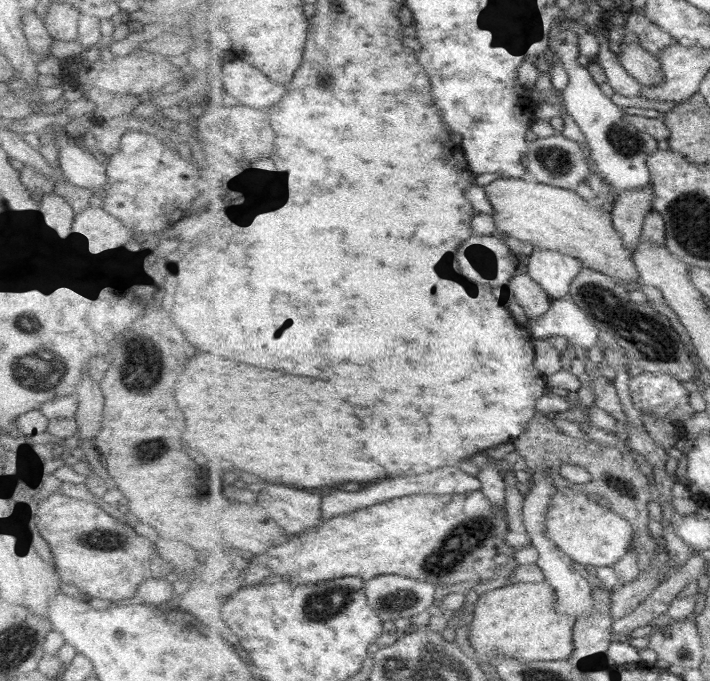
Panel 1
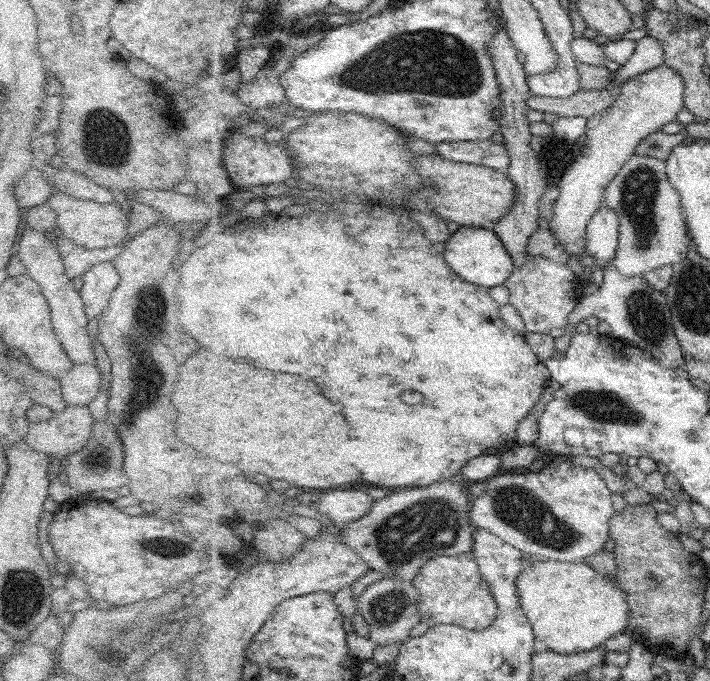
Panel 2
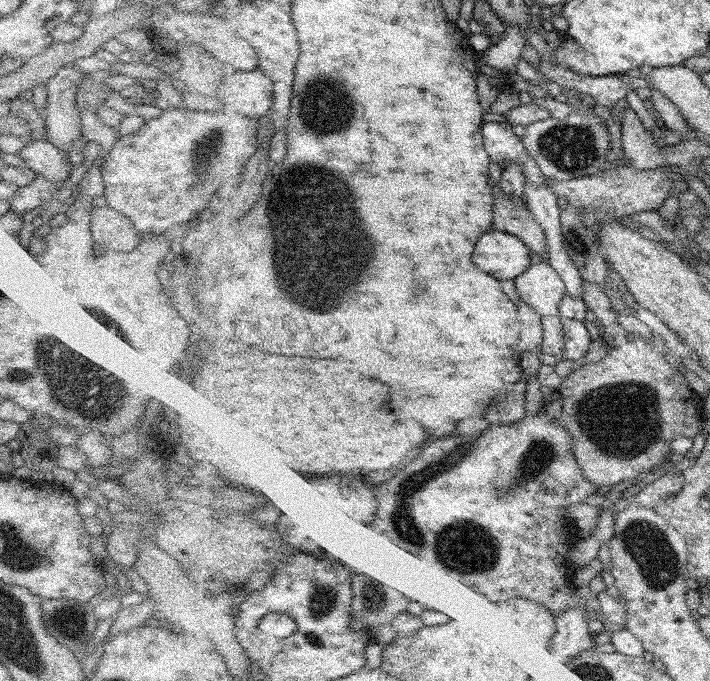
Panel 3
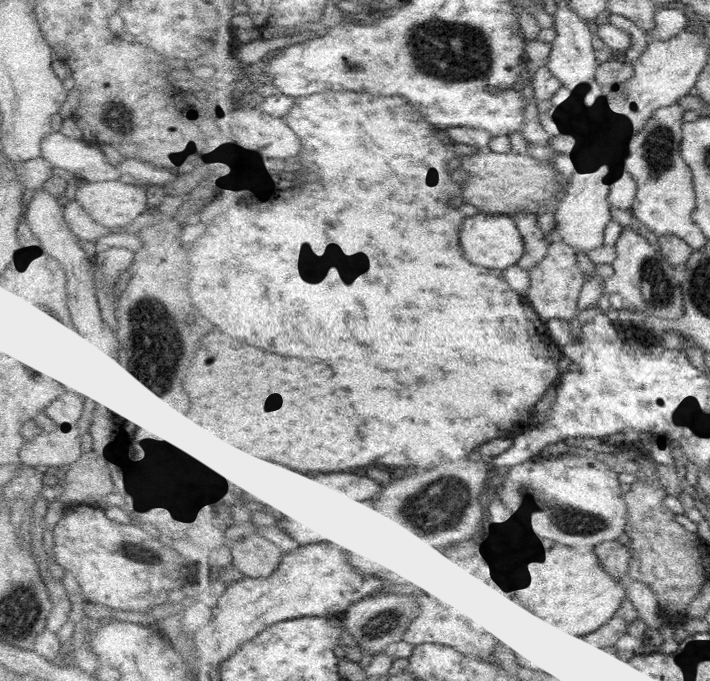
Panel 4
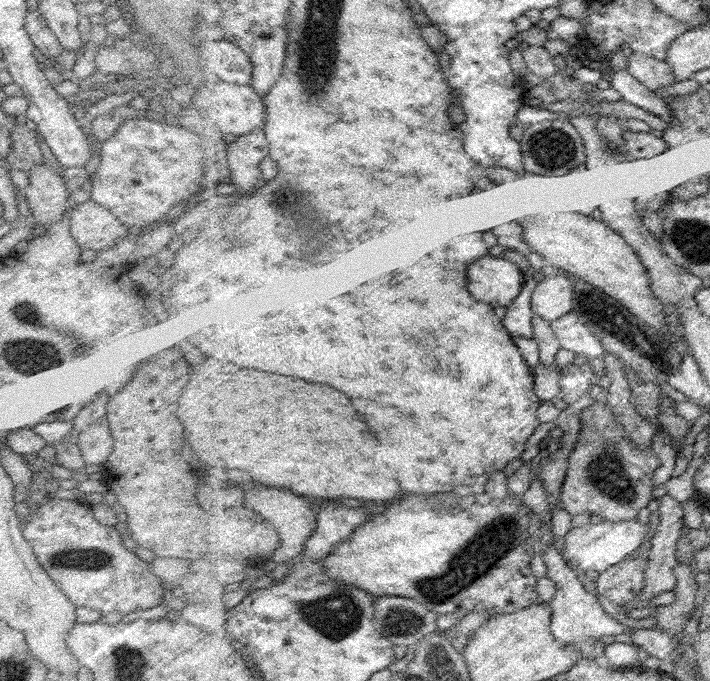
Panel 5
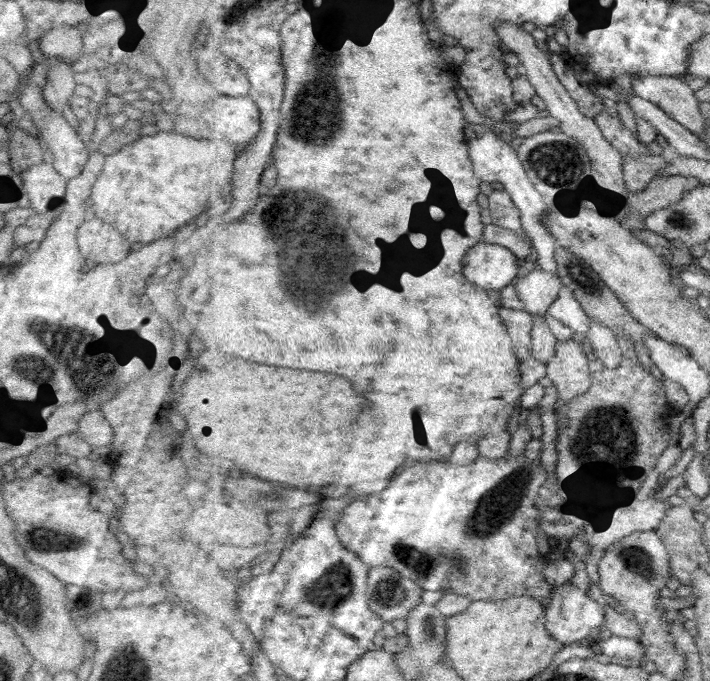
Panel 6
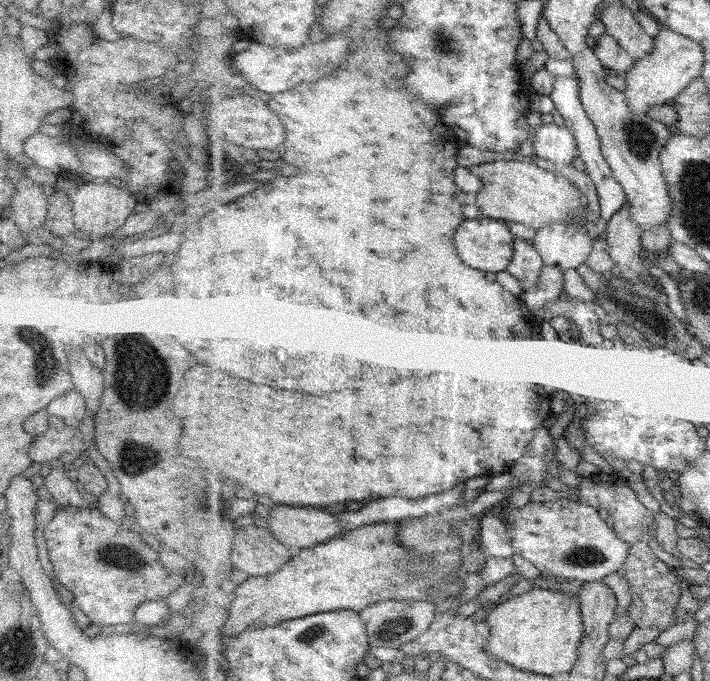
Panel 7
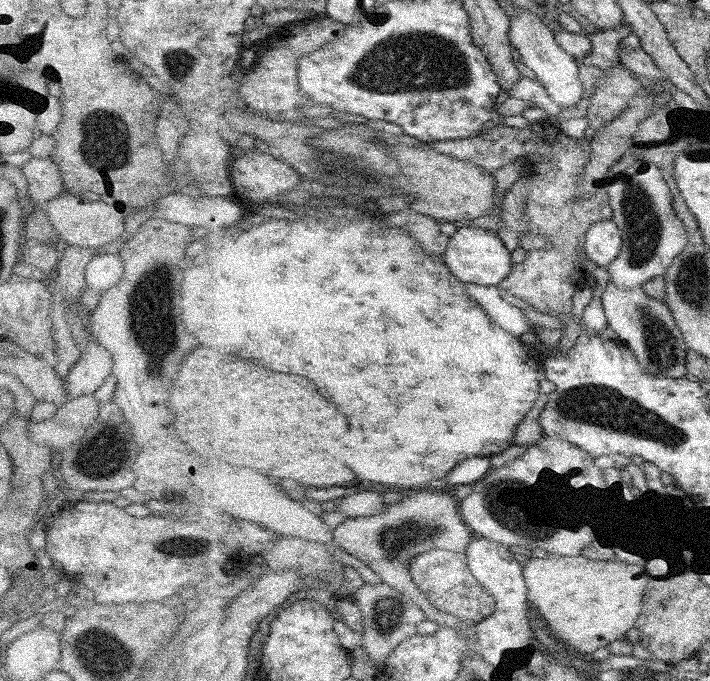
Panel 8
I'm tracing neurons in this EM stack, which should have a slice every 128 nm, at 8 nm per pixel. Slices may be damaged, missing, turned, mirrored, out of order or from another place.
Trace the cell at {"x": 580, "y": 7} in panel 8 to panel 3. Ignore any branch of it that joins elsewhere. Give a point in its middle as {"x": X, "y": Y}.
{"x": 692, "y": 96}

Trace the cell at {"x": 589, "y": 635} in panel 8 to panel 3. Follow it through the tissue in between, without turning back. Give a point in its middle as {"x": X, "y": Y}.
{"x": 488, "y": 664}

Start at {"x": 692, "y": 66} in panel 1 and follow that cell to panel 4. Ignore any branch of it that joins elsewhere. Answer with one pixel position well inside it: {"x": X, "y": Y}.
{"x": 670, "y": 69}

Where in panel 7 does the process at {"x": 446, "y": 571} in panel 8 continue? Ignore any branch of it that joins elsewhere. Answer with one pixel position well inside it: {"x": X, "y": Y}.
{"x": 459, "y": 639}

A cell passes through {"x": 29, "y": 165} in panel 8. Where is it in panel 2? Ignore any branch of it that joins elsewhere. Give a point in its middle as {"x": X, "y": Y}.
{"x": 31, "y": 191}

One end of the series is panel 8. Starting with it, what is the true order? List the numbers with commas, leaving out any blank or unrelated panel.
8, 2, 4, 7, 1, 5, 6, 3

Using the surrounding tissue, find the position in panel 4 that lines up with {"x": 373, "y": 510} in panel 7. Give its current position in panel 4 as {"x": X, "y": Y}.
{"x": 385, "y": 474}

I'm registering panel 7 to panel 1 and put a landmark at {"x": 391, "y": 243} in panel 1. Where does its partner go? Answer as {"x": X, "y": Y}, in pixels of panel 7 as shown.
{"x": 393, "y": 224}

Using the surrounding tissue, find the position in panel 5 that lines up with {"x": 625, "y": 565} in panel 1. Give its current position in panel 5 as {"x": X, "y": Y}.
{"x": 627, "y": 572}

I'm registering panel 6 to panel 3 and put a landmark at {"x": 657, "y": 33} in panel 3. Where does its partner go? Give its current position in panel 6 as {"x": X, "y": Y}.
{"x": 648, "y": 46}

